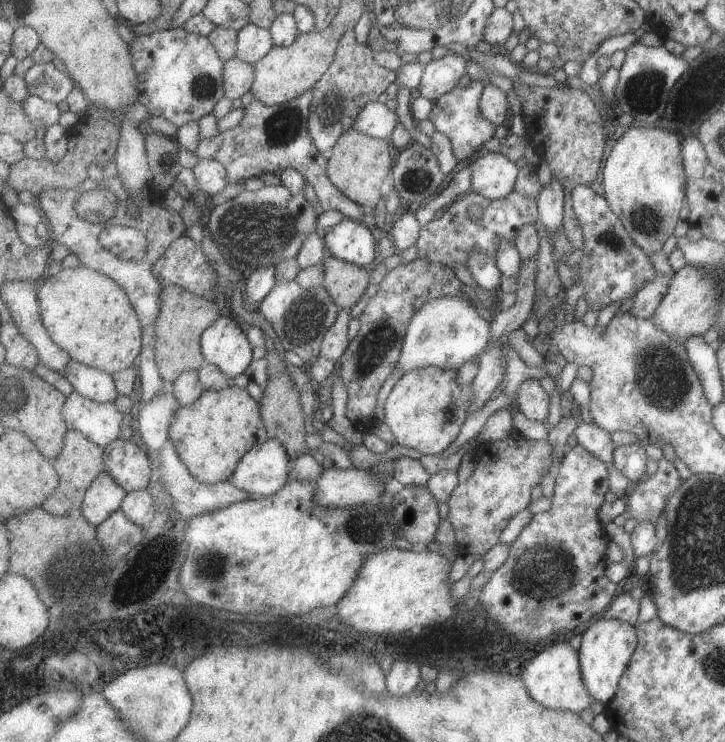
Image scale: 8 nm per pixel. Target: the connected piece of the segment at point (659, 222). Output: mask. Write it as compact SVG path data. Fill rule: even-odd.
M632 126L619 137L602 170L604 196L620 218L636 246L647 255L661 250L674 234L686 200L687 174L681 153L681 138L654 126Z

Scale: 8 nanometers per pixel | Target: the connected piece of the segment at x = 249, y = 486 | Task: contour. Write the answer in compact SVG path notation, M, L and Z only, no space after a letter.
M271 437L266 442L255 446L244 456L232 481L254 497L274 496L293 480L293 477L290 476L292 467L292 458L287 446L280 439Z

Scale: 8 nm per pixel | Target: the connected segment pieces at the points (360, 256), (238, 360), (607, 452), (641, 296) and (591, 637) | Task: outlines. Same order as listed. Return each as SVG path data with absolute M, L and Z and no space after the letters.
M344 218L339 225L328 228L323 234L334 257L365 267L378 256L378 240L360 219Z
M230 313L203 334L203 351L209 363L217 364L233 379L246 372L255 360L251 338Z
M582 421L573 432L577 438L577 444L583 446L595 457L603 460L607 468L613 464L614 444L611 434L598 426L594 421Z
M659 273L650 281L647 282L632 298L634 306L631 306L630 312L640 318L652 317L656 309L660 306L664 295L668 292L673 275Z
M600 618L582 634L579 649L582 678L593 699L607 705L613 700L624 671L637 647L635 626L618 619Z

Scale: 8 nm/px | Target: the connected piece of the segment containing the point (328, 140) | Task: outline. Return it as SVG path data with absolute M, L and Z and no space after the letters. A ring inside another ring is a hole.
M349 30L342 39L336 62L313 88L315 100L311 112L311 133L321 151L333 150L343 134L354 128L360 113L372 101L380 100L380 96L388 92L392 84L398 83L399 72L384 68L376 60L377 53L374 48L358 42L356 30Z

